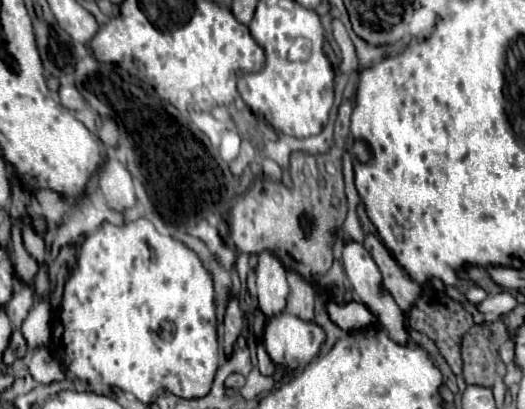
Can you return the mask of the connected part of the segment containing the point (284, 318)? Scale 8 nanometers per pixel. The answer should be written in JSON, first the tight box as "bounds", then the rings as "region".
{"bounds":[265,313,325,371],"region":[[[289,313],[271,317],[265,327],[265,349],[271,361],[293,371],[309,363],[319,353],[323,341],[325,333],[317,323]]]}

